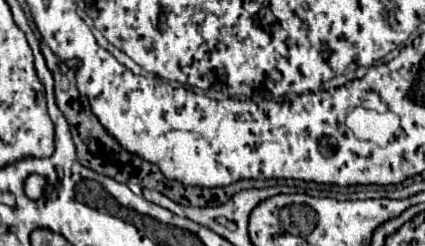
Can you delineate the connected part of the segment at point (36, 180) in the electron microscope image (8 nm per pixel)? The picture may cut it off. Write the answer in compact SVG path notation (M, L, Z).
M28 175L26 181L24 181L24 193L30 197L30 199L42 199L44 197L44 189L48 185L48 179L44 179L42 175Z

